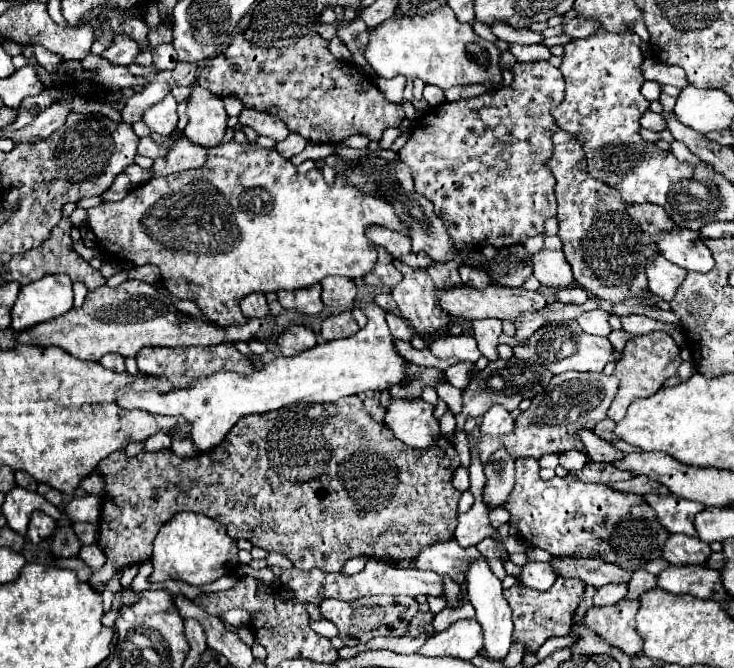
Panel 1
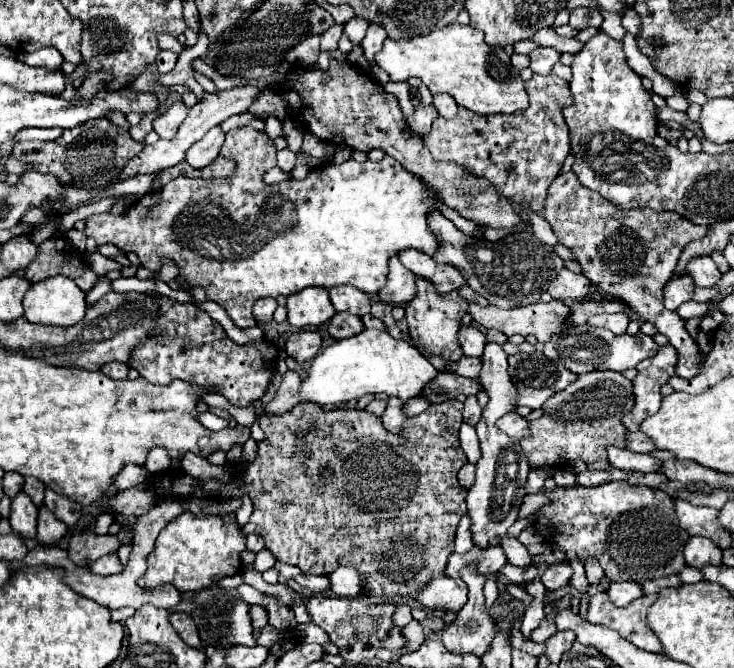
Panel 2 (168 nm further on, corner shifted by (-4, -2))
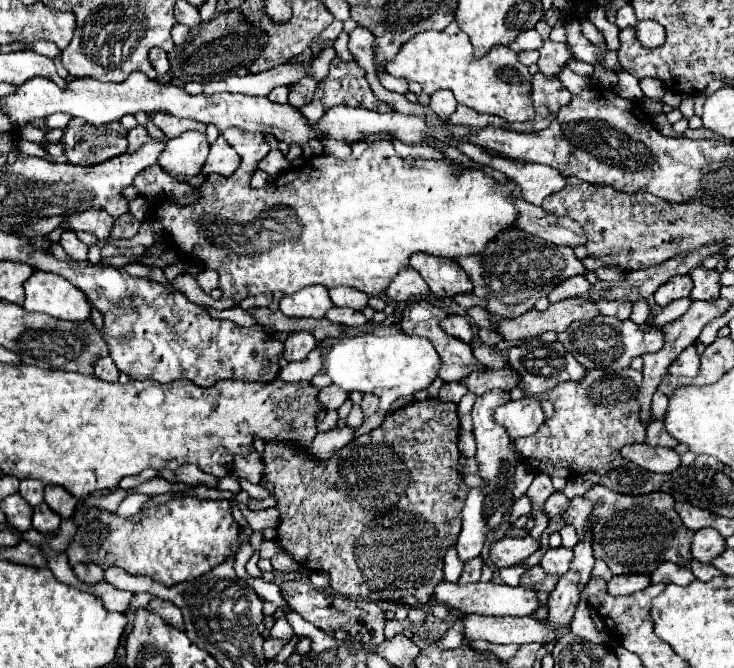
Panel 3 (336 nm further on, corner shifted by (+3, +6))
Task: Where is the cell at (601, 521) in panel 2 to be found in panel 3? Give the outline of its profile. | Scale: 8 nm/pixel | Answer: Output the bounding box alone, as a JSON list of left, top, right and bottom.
[583,484,693,574]

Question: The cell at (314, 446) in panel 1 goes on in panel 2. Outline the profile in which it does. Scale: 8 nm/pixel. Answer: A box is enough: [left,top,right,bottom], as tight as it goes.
[152,400,466,598]

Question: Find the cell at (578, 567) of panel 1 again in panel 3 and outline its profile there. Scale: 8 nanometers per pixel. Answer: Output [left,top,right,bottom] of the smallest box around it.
[459,558,483,584]

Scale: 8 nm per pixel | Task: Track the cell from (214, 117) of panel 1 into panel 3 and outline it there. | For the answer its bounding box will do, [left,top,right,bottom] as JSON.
[159,132,209,176]

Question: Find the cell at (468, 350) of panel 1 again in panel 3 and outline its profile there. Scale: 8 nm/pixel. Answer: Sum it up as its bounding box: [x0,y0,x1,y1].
[441,316,473,344]

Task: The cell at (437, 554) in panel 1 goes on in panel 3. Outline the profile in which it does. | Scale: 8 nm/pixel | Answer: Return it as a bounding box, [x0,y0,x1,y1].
[489,536,539,568]

